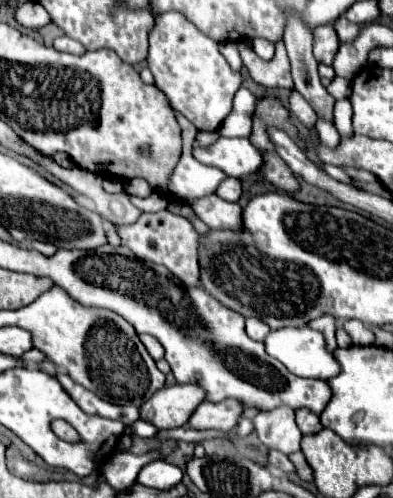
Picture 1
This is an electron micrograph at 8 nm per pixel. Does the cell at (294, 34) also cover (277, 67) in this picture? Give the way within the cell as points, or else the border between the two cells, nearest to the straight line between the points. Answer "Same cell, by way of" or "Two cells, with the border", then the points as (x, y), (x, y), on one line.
Two cells, with the border (282, 40), (284, 41), (286, 52), (288, 53), (288, 60), (290, 61), (294, 90)

